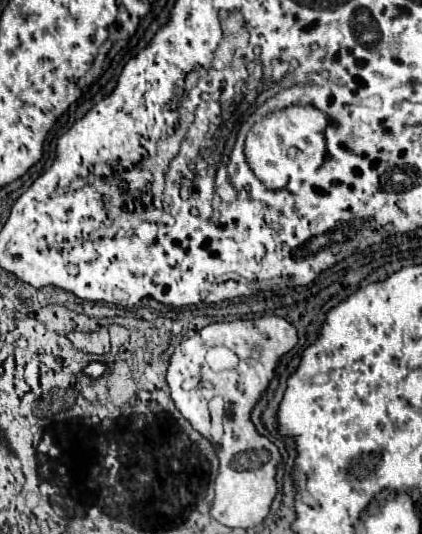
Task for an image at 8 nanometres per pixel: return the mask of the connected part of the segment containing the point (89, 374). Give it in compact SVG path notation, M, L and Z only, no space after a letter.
M90 360L90 362L84 366L84 370L82 370L82 374L84 374L86 378L90 378L90 380L98 380L98 378L102 378L106 372L108 372L108 364L102 362L102 360Z

